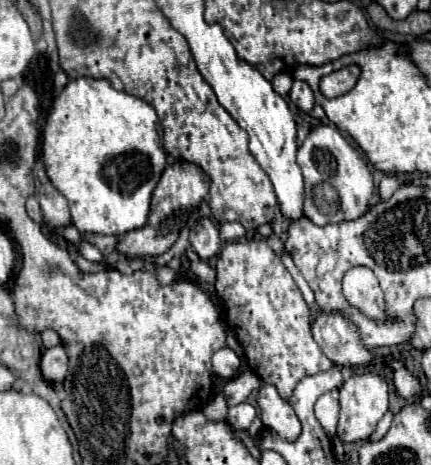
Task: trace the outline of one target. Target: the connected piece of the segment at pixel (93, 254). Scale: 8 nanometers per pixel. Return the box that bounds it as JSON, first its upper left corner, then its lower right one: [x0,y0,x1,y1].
[78,242,105,263]

